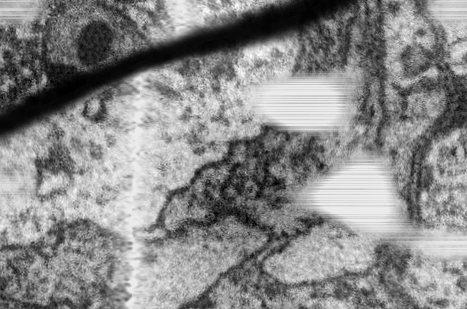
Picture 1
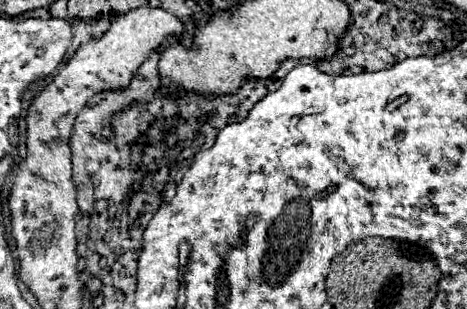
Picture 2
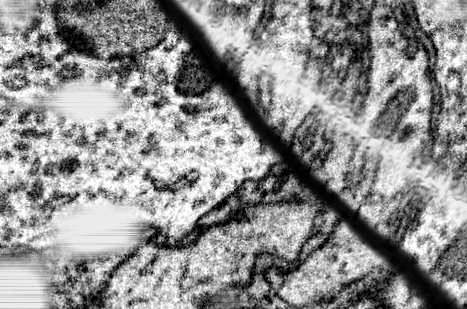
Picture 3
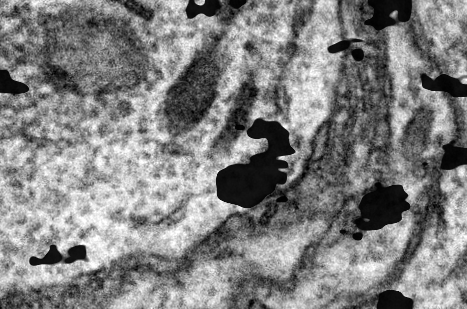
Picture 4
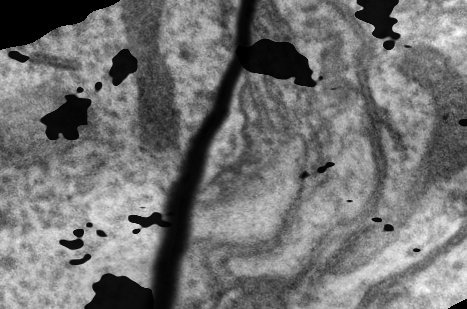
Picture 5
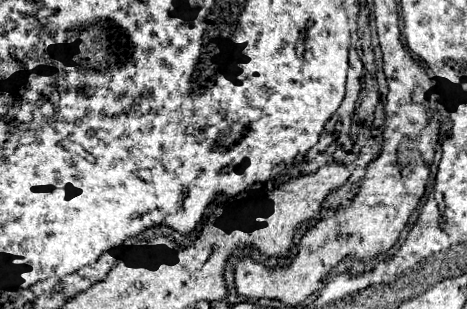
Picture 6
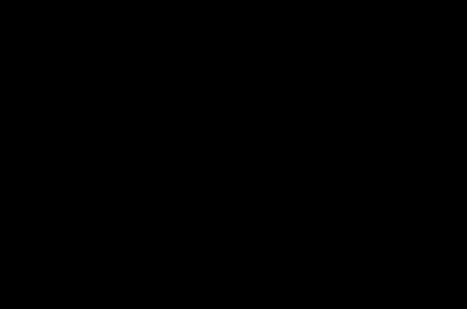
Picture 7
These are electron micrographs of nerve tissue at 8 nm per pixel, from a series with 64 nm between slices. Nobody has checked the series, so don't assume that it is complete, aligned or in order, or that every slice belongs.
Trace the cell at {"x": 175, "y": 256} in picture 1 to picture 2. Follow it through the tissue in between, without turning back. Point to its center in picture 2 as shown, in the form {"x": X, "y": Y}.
{"x": 304, "y": 22}

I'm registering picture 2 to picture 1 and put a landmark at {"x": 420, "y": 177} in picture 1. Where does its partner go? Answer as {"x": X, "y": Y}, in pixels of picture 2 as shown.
{"x": 12, "y": 125}

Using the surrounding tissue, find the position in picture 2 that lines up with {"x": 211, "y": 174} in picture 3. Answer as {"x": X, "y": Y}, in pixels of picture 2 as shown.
{"x": 276, "y": 123}

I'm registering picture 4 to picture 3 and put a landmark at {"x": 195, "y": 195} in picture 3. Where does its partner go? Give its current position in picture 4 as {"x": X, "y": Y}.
{"x": 180, "y": 234}

